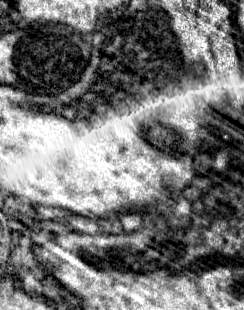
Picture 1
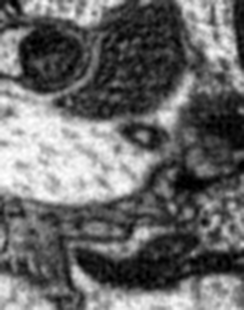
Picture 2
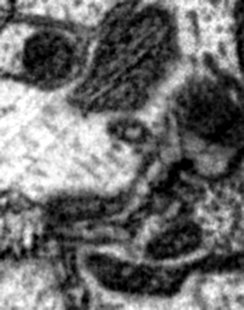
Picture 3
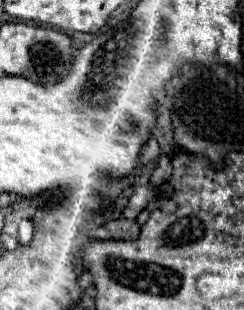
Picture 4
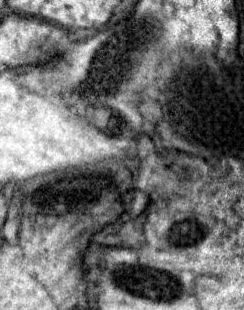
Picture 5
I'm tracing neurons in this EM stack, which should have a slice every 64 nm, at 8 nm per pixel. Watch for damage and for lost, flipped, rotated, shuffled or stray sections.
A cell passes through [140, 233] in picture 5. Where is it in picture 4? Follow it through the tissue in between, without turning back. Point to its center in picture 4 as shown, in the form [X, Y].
[125, 230]

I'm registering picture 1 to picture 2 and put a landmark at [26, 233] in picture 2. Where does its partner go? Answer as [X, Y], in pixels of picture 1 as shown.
[31, 231]

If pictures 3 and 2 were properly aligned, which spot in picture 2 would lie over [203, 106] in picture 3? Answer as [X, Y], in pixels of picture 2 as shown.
[203, 106]

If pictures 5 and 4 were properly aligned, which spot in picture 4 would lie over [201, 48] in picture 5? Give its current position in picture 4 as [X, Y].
[203, 44]

